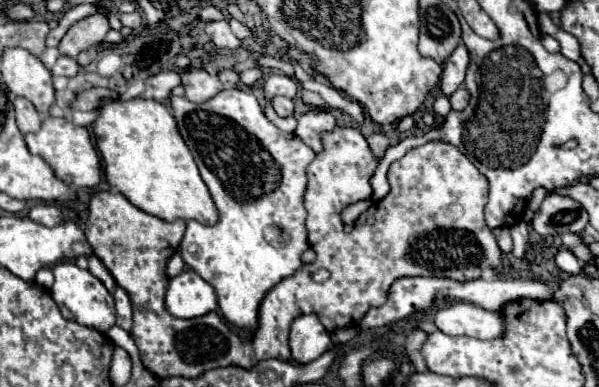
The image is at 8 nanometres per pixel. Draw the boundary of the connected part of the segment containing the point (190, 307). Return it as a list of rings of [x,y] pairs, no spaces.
[[[182,271],[170,279],[166,289],[166,309],[178,319],[202,317],[218,305],[216,291],[194,271]]]

